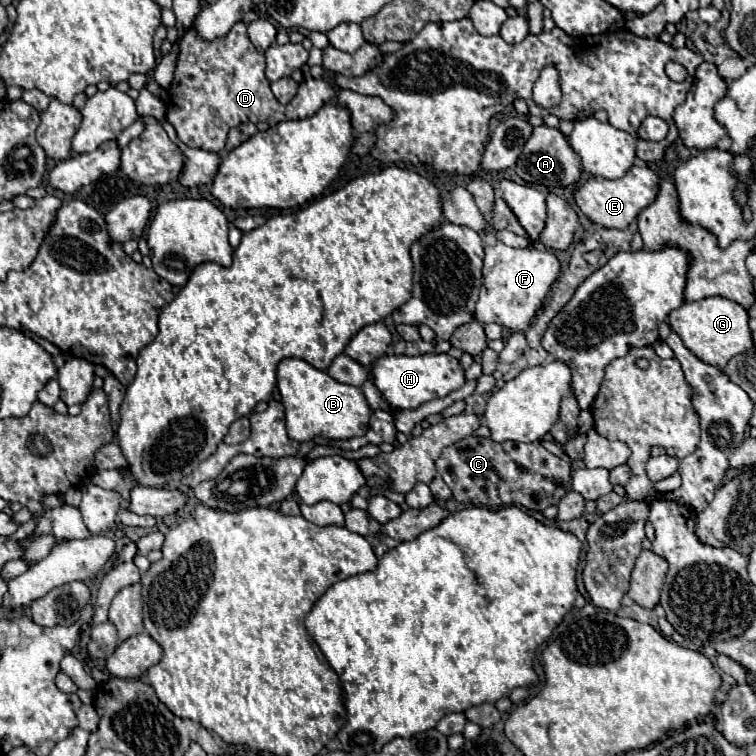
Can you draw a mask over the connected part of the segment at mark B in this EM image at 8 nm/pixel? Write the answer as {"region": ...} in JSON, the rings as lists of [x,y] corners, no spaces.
{"region":[[[283,359],[277,367],[277,387],[281,403],[285,407],[287,433],[297,443],[311,441],[313,437],[327,437],[333,441],[345,441],[361,437],[369,429],[371,409],[359,387],[335,381],[325,371],[311,367],[303,359]]]}

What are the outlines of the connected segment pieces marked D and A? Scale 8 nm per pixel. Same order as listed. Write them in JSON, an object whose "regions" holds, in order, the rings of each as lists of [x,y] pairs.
{"regions":[[[[239,21],[225,37],[215,39],[213,43],[201,41],[193,29],[185,33],[185,37],[181,39],[175,79],[169,87],[169,105],[165,117],[175,127],[181,143],[185,143],[187,147],[219,153],[225,147],[229,129],[233,129],[235,125],[247,121],[265,121],[269,125],[275,125],[289,119],[307,119],[333,97],[335,89],[327,79],[307,77],[299,85],[293,101],[277,101],[265,77],[265,57],[251,45],[247,29]]],[[[541,125],[533,127],[533,135],[523,147],[523,153],[515,165],[515,173],[529,185],[545,185],[545,187],[567,187],[573,185],[581,175],[579,155],[569,147],[567,139],[559,129]]]]}

